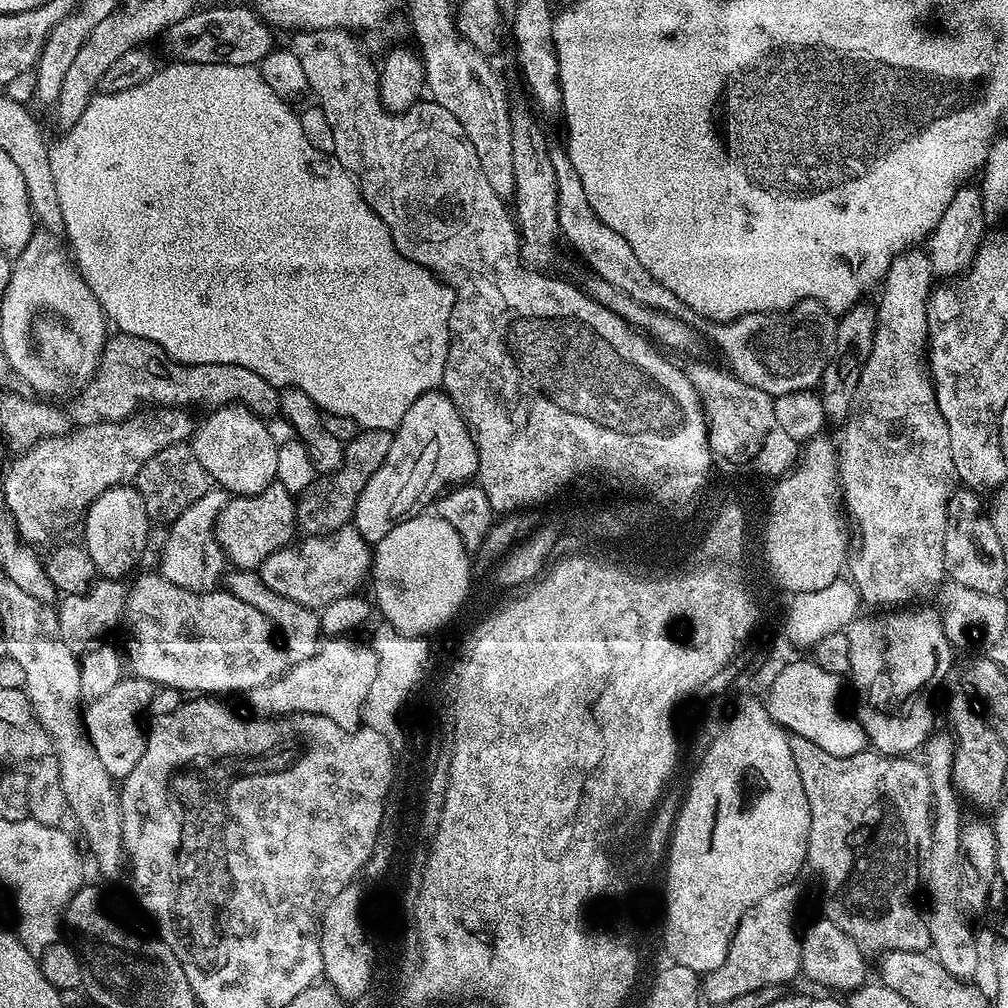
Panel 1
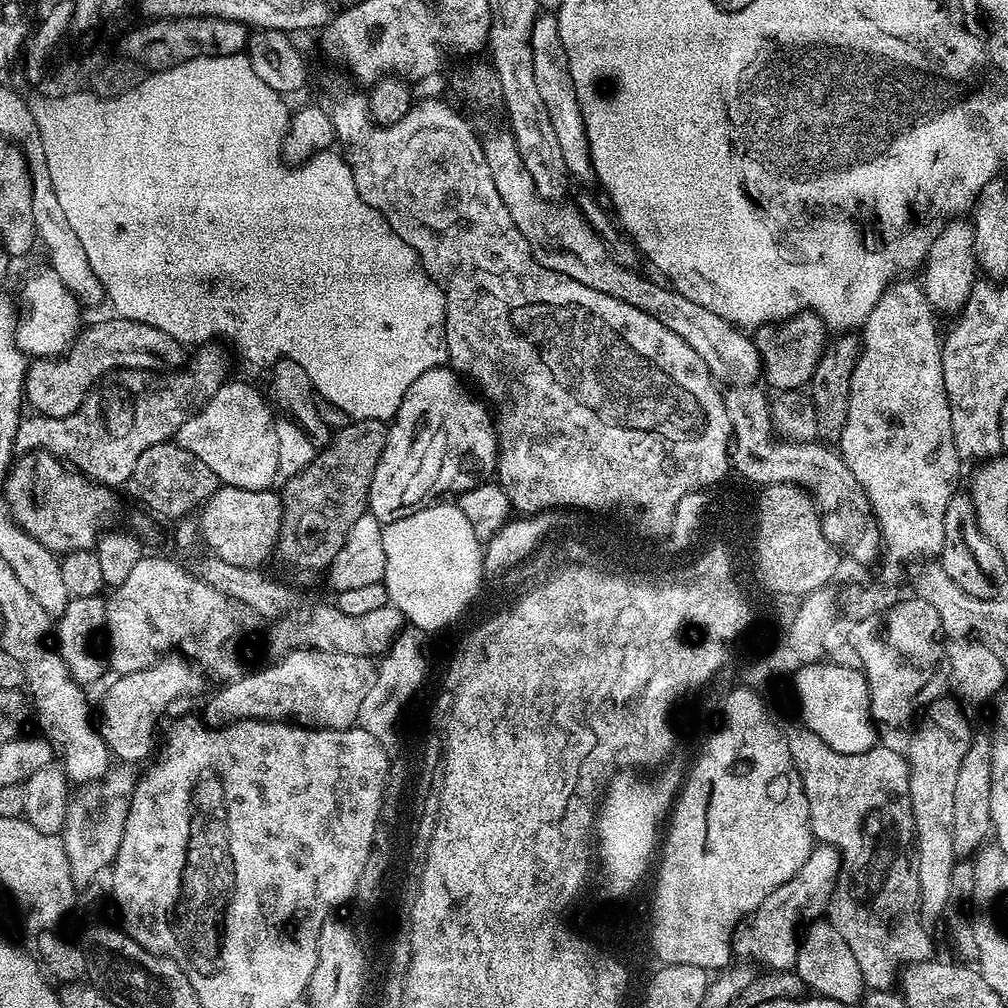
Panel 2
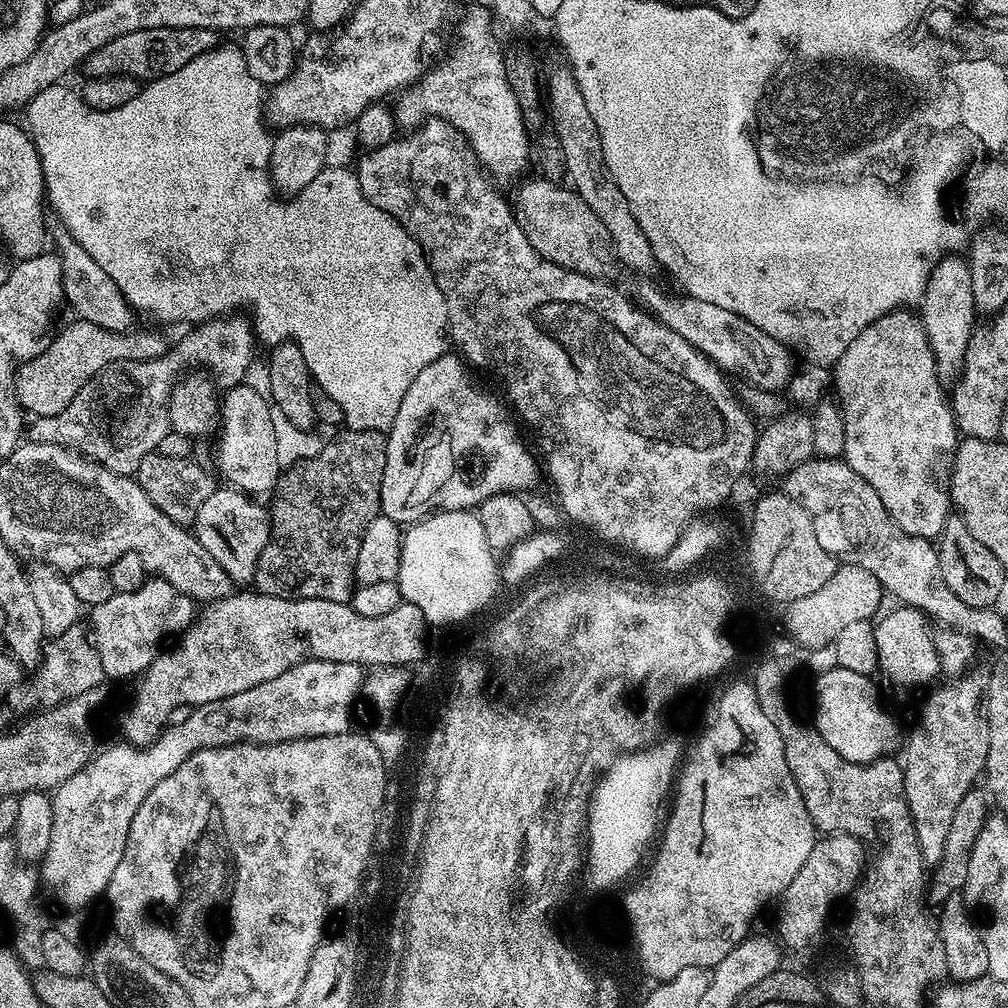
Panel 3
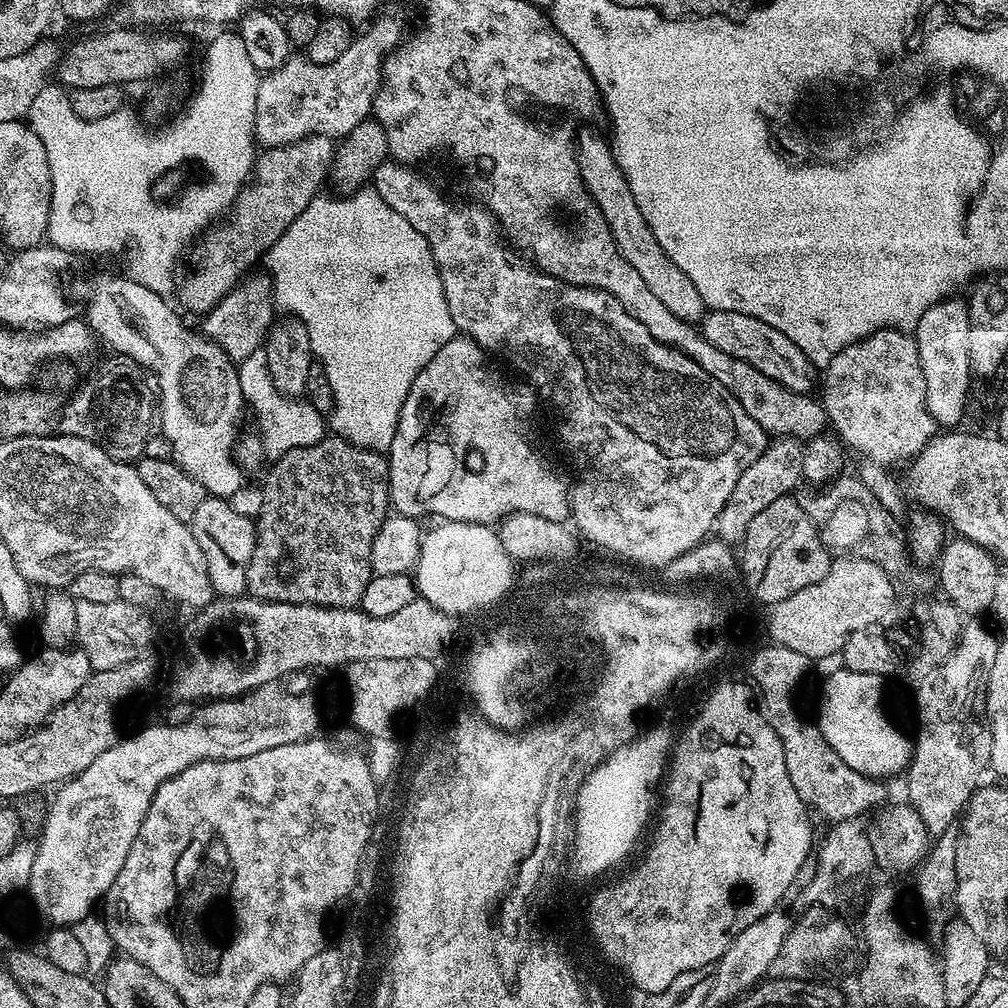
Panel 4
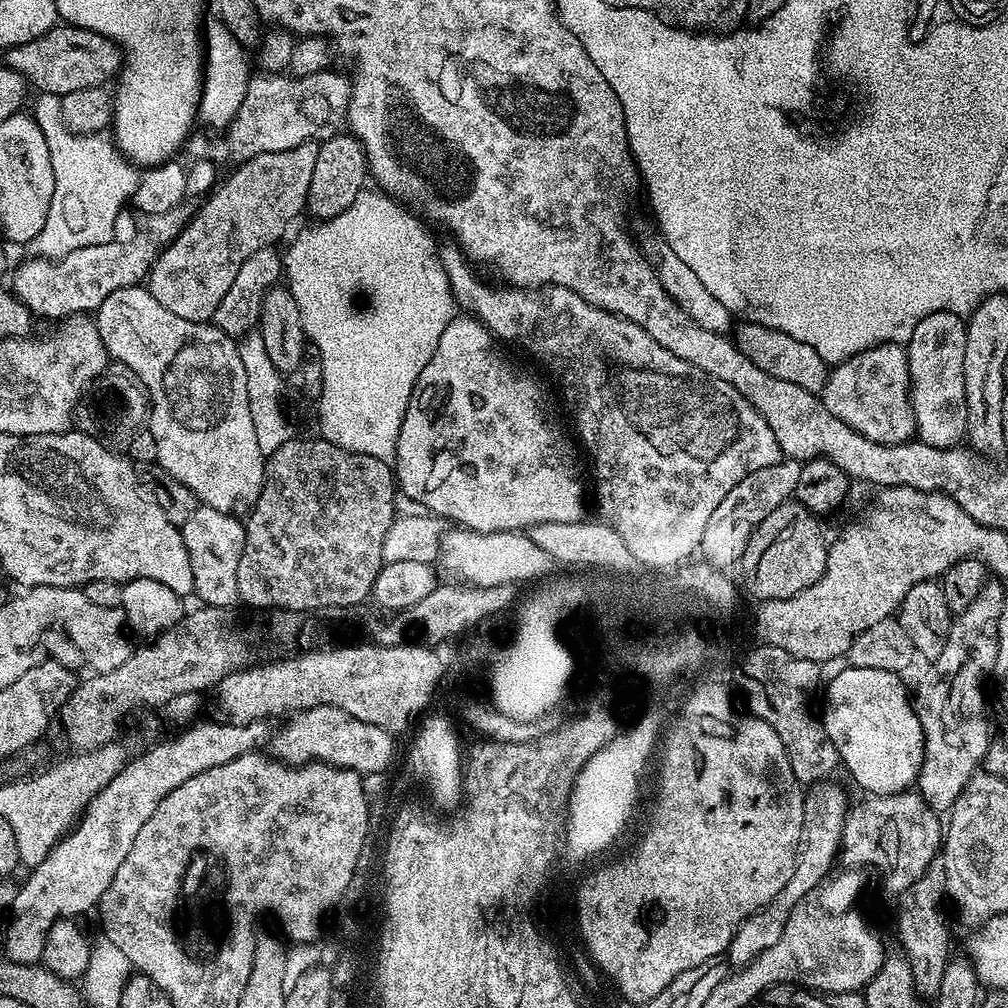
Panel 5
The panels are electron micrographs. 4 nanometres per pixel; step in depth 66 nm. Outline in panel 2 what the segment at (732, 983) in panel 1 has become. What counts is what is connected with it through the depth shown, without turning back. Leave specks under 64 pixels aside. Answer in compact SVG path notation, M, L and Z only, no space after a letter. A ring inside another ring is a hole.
M817 843L810 858L802 862L798 874L794 874L790 882L782 882L774 894L766 894L766 898L752 911L750 919L736 927L732 936L733 953L741 961L756 966L764 964L760 966L773 972L795 969L800 946L798 933L805 922L819 920L827 913L840 869L840 851L829 844Z

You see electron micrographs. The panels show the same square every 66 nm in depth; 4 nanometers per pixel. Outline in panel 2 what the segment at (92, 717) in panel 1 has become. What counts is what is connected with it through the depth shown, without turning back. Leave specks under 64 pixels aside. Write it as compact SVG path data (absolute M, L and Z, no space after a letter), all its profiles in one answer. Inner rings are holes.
M165 654L146 670L134 670L134 674L122 674L113 679L113 684L100 700L98 731L109 753L120 759L117 761L132 764L134 760L149 759L147 756L156 744L156 723L168 704L196 696L204 688L204 680L196 673L195 667L197 665L183 655Z

